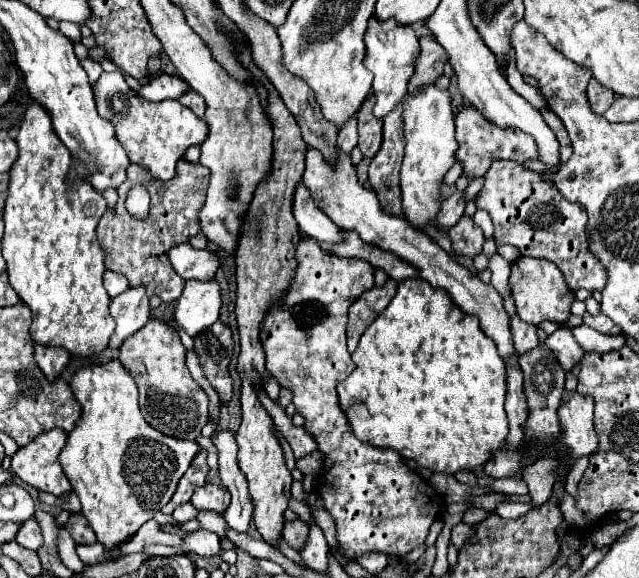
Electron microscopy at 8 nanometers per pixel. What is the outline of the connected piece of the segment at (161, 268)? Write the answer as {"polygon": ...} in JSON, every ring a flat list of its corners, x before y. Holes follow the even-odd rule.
{"polygon":[[186,159,178,161,176,175,170,181,156,181,146,167,130,165,128,179,122,187,118,187,118,203,112,211,106,211,98,225,100,245,108,253,106,267,110,271,122,273,128,277,130,287,144,285,148,297,158,295,164,303,176,301,184,289,184,279,176,275,168,261,168,251,200,233,198,213,206,199,206,185,210,179,210,171,200,163,190,163],[134,185,144,185,150,193,150,213,146,219,136,219,126,211,126,195]]}

